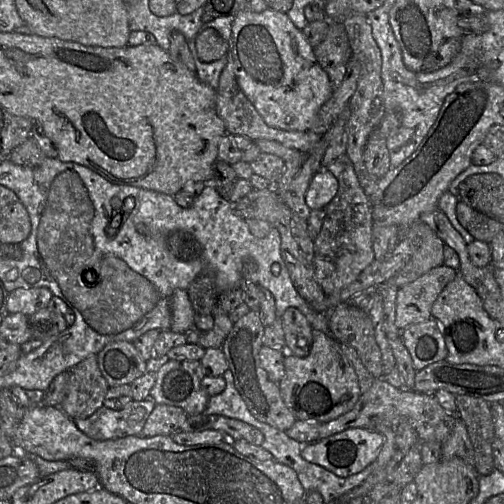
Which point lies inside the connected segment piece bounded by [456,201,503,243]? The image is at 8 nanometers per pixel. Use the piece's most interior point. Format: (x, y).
(482, 227)

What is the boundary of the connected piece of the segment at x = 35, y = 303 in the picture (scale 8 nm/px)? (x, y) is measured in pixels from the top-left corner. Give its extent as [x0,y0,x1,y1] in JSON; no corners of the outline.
[7,287,53,316]

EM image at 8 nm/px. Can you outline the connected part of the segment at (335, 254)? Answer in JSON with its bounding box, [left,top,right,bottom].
[313,154,373,295]

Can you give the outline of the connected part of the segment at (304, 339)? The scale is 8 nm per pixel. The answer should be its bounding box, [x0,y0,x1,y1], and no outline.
[280,307,313,357]

